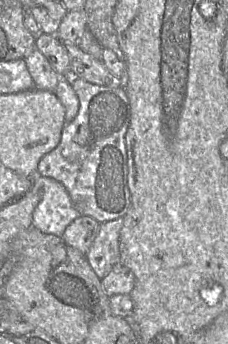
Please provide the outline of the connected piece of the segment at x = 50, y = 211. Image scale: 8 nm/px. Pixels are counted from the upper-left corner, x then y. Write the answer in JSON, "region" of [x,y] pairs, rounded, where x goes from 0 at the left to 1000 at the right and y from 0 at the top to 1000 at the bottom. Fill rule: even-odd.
{"region":[[[132,515],[184,549],[184,573],[140,628],[140,660],[193,680],[272,689],[289,660],[355,628],[316,593],[307,567],[263,529],[232,517]]]}

